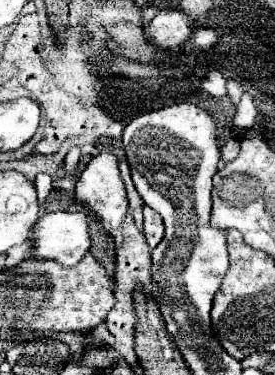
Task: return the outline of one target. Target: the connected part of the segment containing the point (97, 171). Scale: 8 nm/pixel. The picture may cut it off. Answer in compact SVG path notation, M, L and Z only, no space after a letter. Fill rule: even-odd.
M99 154L99 156L91 158L91 162L77 176L75 198L77 198L77 202L83 208L87 208L89 212L97 214L113 230L121 230L123 220L125 220L125 212L127 212L127 192L125 192L125 184L123 184L123 178L121 178L121 172L119 172L115 156Z

